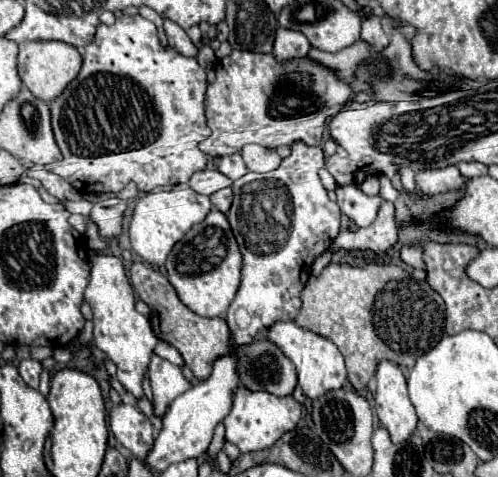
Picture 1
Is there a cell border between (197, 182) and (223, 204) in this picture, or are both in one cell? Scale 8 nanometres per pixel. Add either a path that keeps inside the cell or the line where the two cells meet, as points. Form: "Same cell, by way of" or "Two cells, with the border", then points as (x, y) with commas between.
Two cells, with the border (210, 197), (212, 194), (214, 194), (214, 192), (222, 190), (222, 188), (231, 187)

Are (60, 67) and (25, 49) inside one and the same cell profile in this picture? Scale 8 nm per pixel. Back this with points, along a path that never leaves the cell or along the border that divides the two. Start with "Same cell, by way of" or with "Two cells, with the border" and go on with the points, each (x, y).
Same cell, by way of (42, 61)

